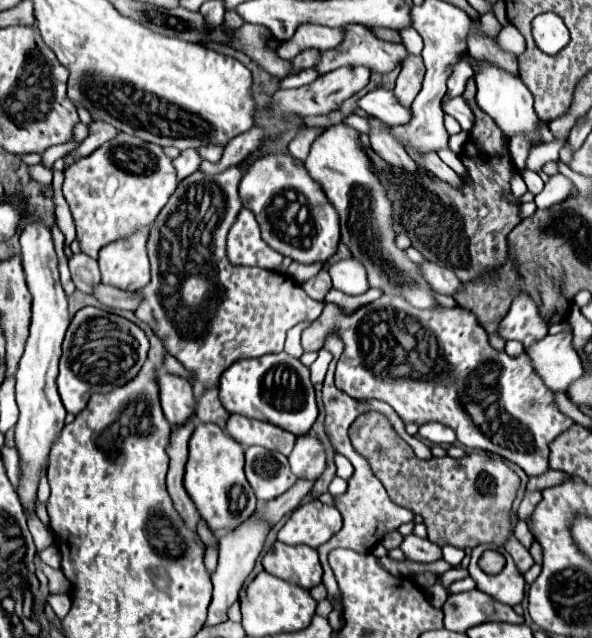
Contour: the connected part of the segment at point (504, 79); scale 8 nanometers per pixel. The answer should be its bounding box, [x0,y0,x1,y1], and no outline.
[476,62,542,146]

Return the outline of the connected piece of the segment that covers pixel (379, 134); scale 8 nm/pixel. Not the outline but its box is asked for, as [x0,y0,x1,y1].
[370,118,416,174]

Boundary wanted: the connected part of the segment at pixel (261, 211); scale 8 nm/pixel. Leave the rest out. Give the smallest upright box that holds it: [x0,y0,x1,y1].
[238,154,340,264]

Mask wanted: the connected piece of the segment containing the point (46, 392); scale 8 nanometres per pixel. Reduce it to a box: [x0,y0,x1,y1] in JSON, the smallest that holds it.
[14,218,70,514]

